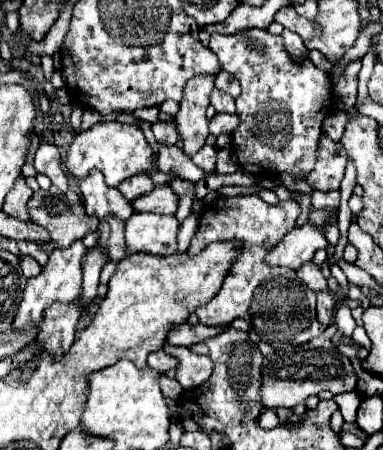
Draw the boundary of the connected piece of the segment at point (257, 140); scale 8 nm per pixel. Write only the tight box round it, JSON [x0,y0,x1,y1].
[210,28,332,180]

